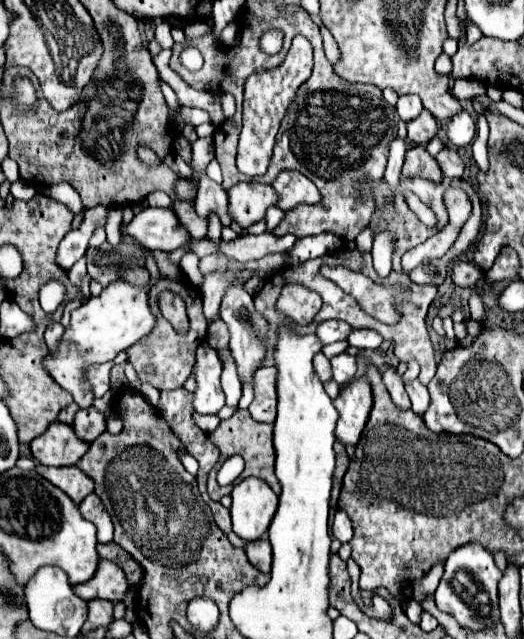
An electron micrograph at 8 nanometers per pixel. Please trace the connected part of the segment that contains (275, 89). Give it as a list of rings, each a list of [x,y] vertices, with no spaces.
[[[294,37],[292,47],[284,59],[284,63],[272,71],[252,75],[246,81],[246,91],[244,91],[244,123],[242,123],[242,133],[240,133],[240,143],[238,143],[238,157],[236,165],[238,169],[248,175],[248,177],[260,177],[266,173],[270,157],[272,157],[272,147],[276,141],[278,127],[294,101],[294,95],[298,87],[310,77],[313,68],[313,48],[308,39],[304,37]]]

